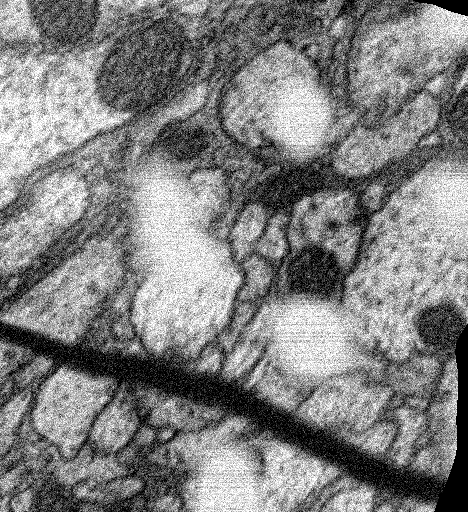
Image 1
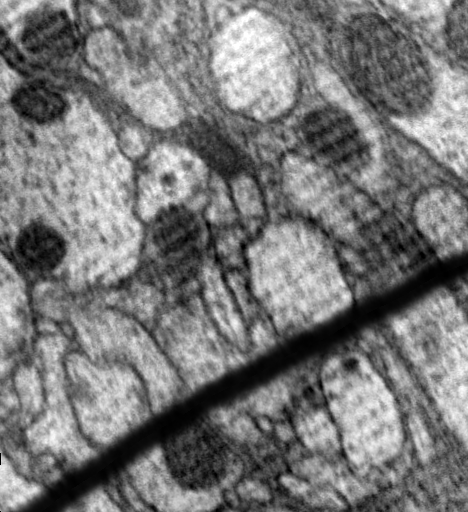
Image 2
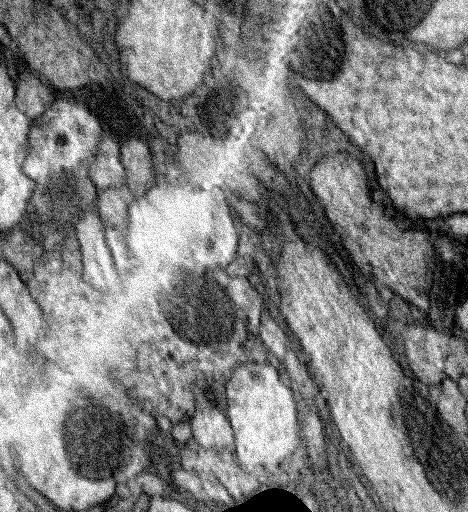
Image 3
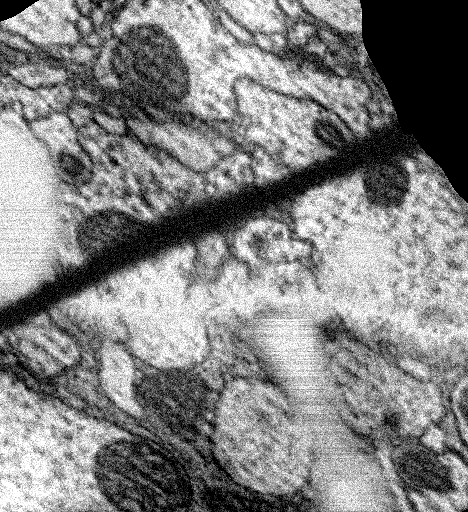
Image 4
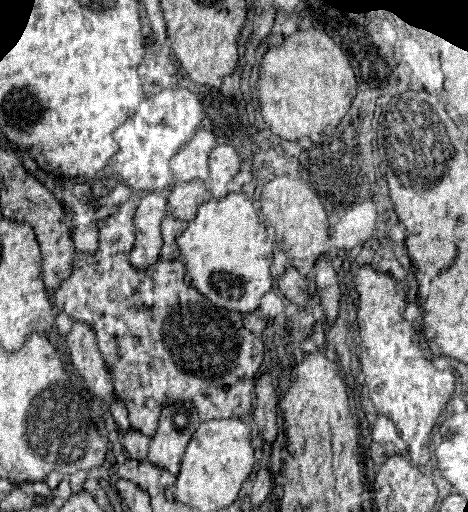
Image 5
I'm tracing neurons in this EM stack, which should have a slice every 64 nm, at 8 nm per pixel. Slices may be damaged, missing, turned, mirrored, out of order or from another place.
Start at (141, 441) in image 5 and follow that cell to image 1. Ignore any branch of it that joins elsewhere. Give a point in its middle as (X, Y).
(144, 435)

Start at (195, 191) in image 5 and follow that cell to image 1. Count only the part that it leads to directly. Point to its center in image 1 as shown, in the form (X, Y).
(258, 277)

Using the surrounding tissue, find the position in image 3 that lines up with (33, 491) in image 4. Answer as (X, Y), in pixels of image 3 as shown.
(412, 75)

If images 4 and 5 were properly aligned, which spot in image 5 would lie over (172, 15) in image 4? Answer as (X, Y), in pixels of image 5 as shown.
(3, 437)

